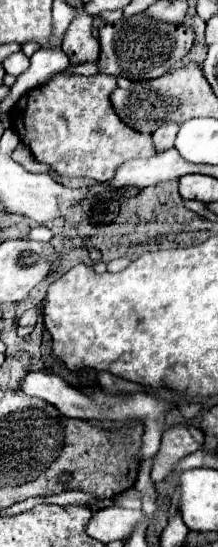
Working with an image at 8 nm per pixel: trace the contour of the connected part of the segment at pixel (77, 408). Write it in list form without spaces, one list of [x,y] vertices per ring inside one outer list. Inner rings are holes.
[[[30,371],[26,377],[20,381],[20,389],[26,395],[38,397],[54,405],[62,415],[66,417],[76,417],[76,419],[144,419],[146,431],[142,439],[142,449],[140,449],[140,461],[152,457],[158,453],[160,447],[160,435],[162,435],[162,423],[164,423],[164,413],[168,409],[168,403],[154,399],[148,393],[134,393],[134,395],[124,395],[118,399],[118,395],[110,395],[106,391],[94,391],[92,397],[84,395],[82,391],[70,387],[62,377],[58,375],[48,375],[42,371]]]

